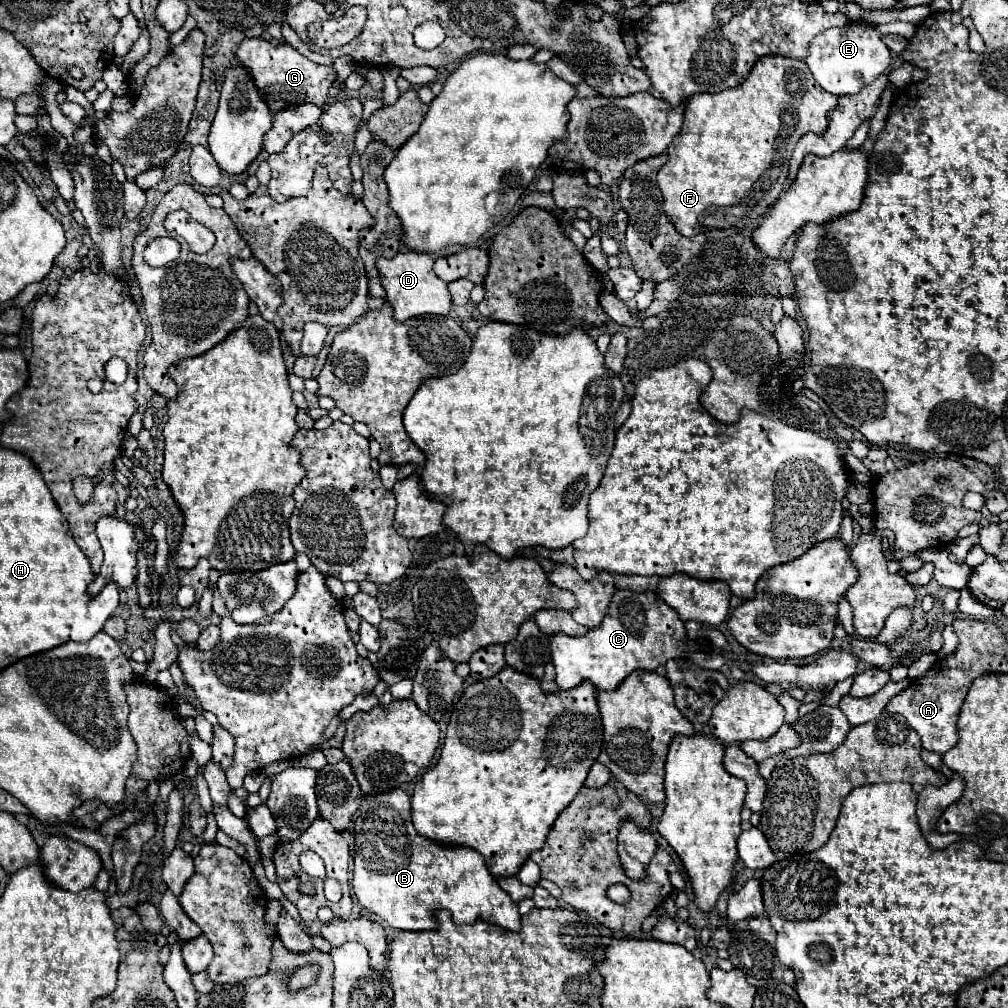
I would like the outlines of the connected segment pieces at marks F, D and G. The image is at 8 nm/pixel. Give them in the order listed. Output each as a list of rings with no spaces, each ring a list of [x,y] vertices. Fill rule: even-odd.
[[[761,57],[737,89],[689,97],[685,103],[683,127],[671,141],[667,149],[669,159],[657,175],[665,197],[665,214],[675,223],[677,231],[687,237],[705,233],[707,239],[713,239],[713,235],[717,235],[713,233],[715,230],[723,234],[722,237],[729,237],[729,233],[741,233],[741,229],[757,229],[761,217],[783,191],[795,143],[807,131],[825,133],[827,113],[835,107],[837,97],[825,93],[825,89],[813,81],[803,59],[791,57]],[[705,219],[713,219],[713,225],[705,227]]]
[[[401,251],[391,259],[379,257],[377,269],[381,283],[387,291],[387,301],[393,307],[393,317],[397,321],[405,321],[415,315],[447,315],[451,311],[451,297],[447,291],[447,283],[441,281],[433,273],[433,259],[427,253],[415,253],[415,251]]]
[[[261,37],[245,39],[241,43],[241,47],[237,49],[237,57],[251,71],[251,75],[271,111],[279,111],[287,105],[301,105],[301,103],[315,103],[319,107],[323,107],[327,103],[329,87],[331,87],[331,81],[335,75],[333,67],[309,61],[289,43],[273,45]]]

